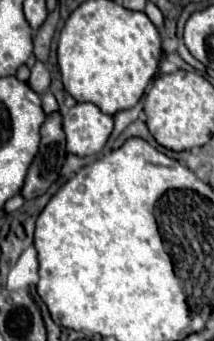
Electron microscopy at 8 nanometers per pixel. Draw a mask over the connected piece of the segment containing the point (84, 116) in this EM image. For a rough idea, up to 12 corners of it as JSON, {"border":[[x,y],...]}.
{"border":[[96,104],[64,114],[66,150],[90,156],[104,148],[112,116]]}

